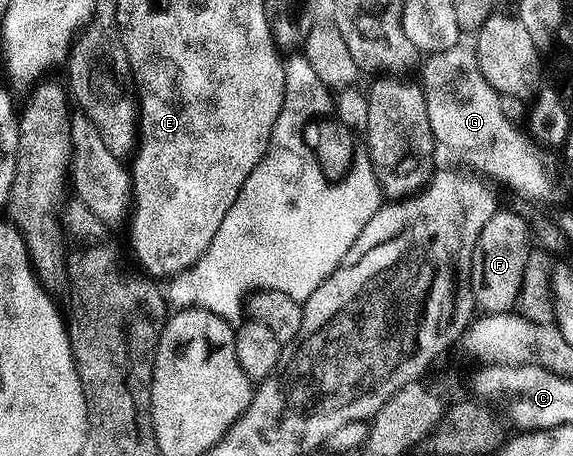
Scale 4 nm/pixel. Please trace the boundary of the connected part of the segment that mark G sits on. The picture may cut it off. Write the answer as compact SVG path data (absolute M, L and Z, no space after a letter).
M457 45L448 51L431 53L421 62L421 69L428 123L439 146L447 145L472 168L508 183L516 192L532 199L552 199L557 195L553 161L541 153L542 149L529 134L519 133L515 122L504 115L499 101L501 94L484 79L473 48Z

